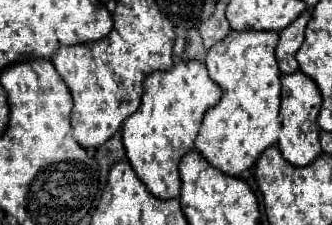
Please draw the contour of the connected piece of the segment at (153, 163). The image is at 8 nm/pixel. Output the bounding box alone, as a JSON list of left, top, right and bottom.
[122,61,222,199]

